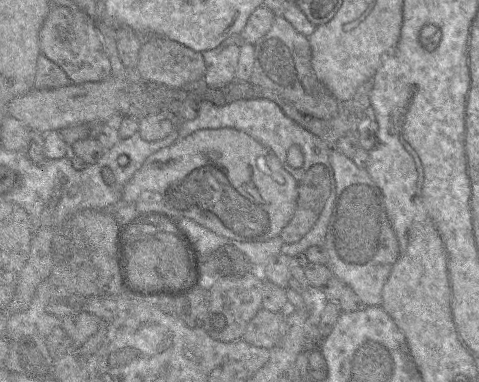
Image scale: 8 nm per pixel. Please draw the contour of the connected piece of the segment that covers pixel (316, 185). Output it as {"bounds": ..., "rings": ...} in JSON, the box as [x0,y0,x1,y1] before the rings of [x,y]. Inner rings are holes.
{"bounds":[280,164,331,244],"rings":[[[316,164],[298,182],[297,206],[293,218],[280,233],[286,244],[300,241],[318,220],[330,194],[331,184],[323,165]]]}

